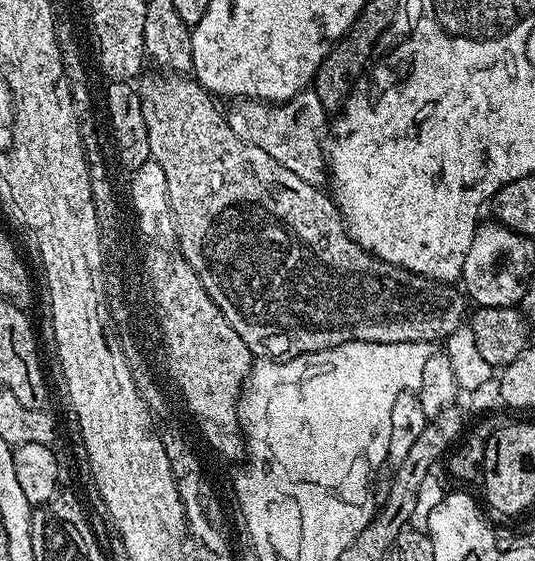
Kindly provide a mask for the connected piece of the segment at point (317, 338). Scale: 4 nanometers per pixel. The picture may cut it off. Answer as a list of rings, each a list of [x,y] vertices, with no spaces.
[[[159,75],[161,77],[142,78],[143,85],[138,86],[141,99],[141,111],[145,111],[145,127],[149,131],[149,151],[151,159],[156,160],[165,171],[165,180],[168,184],[168,205],[176,221],[176,235],[178,237],[177,249],[183,260],[197,271],[205,291],[217,303],[217,307],[229,319],[233,331],[245,339],[245,347],[259,359],[286,359],[300,357],[306,353],[325,351],[329,347],[341,347],[341,343],[350,341],[368,341],[369,343],[417,343],[418,341],[442,342],[449,334],[464,324],[468,316],[468,302],[464,294],[454,284],[434,281],[428,277],[422,277],[411,273],[407,269],[397,267],[393,263],[385,263],[379,257],[371,254],[370,249],[363,249],[355,241],[351,240],[351,234],[347,232],[347,224],[343,222],[343,216],[339,213],[339,206],[322,188],[310,185],[300,176],[295,175],[288,168],[277,163],[272,155],[261,151],[239,139],[233,133],[227,122],[224,110],[215,106],[216,101],[212,94],[208,93],[198,81],[187,75]]]

